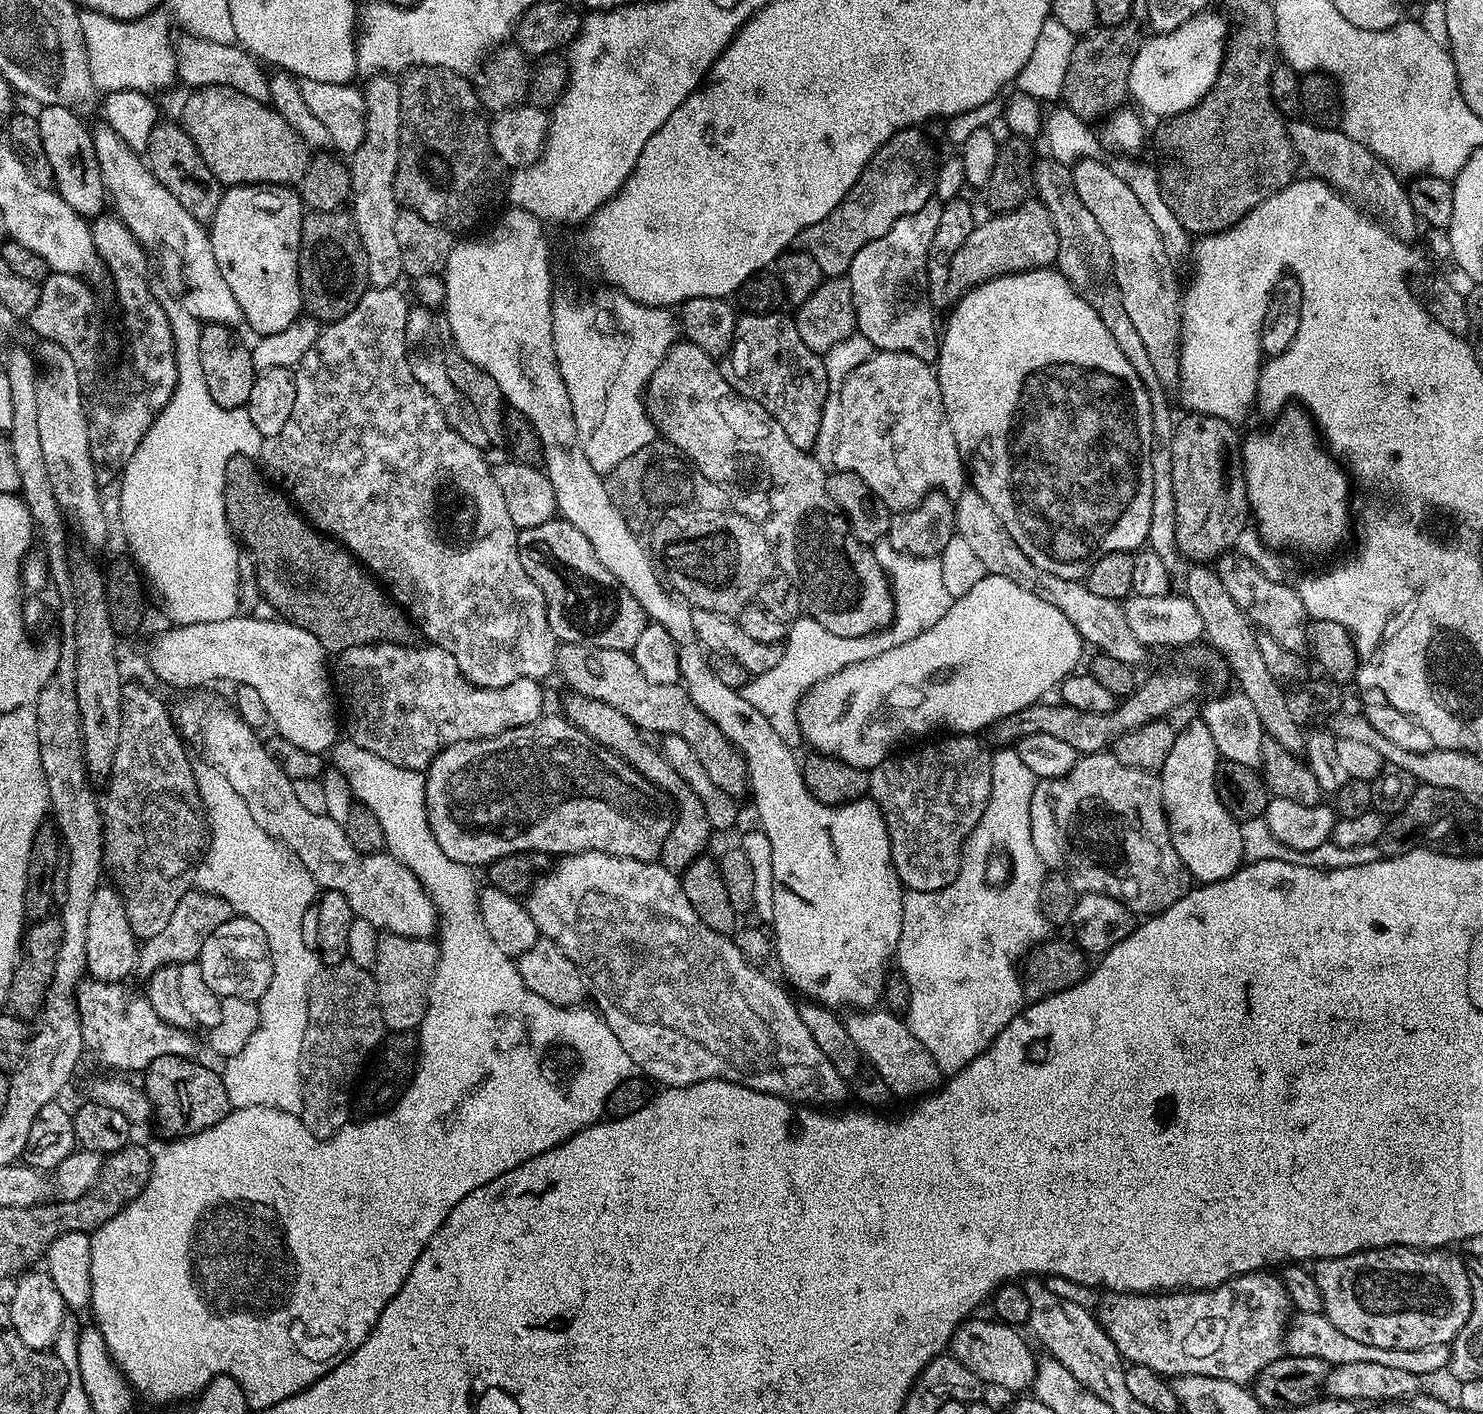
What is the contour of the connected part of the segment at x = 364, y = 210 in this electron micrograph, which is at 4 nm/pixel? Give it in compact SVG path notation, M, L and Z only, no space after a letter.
M380 74L363 89L366 102L366 138L362 146L351 153L352 199L350 211L362 238L362 250L366 250L368 283L373 288L390 288L399 285L404 276L402 254L398 250L398 238L394 235L394 222L402 211L394 194L394 174L400 157L400 131L402 130L402 98L400 80L388 74Z

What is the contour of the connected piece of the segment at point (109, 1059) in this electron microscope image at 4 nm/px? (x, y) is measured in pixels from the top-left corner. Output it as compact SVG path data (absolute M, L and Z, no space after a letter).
M91 978L80 981L76 989L76 1008L80 1012L84 1046L89 1053L93 1052L106 1067L117 1068L120 1074L143 1073L154 1058L197 1055L191 1031L162 1022L162 1018L154 1014L147 995L127 992L124 987L123 983L107 984Z

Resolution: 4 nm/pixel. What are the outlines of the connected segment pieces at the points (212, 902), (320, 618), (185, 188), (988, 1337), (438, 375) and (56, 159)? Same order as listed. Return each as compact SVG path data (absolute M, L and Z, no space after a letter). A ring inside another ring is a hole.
M199 890L182 894L174 914L166 921L165 928L160 933L154 934L154 938L143 941L139 945L136 972L139 975L142 974L141 977L147 978L154 974L154 970L164 968L167 964L179 966L199 961L200 951L206 938L210 938L210 934L214 934L214 930L218 930L218 926L222 926L227 920L233 919L233 916L232 901L218 898L218 894Z
M232 456L230 462L226 462L224 505L228 527L238 528L256 552L257 560L260 561L260 583L268 596L272 597L272 603L284 615L292 617L294 626L310 630L310 634L318 638L325 653L339 654L350 646L363 644L401 644L410 648L417 643L418 629L408 613L388 595L373 579L368 569L339 540L309 523L294 507L293 501L265 479L253 457Z
M179 123L155 124L150 130L150 138L146 142L146 150L142 157L149 170L153 172L154 178L178 198L178 202L197 219L198 223L211 225L214 214L218 214L218 202L223 198L225 189L220 180L214 178L210 166L206 166L190 134L186 134L186 130Z
M996 1318L990 1320L969 1319L960 1325L964 1336L954 1337L954 1355L957 1360L963 1360L966 1370L974 1370L978 1378L986 1386L992 1384L996 1388L1005 1388L1008 1392L1023 1393L1031 1389L1032 1380L1036 1376L1038 1356L1028 1349L1017 1329L1010 1324L1003 1324Z
M412 306L408 309L406 318L406 350L408 351L408 361L410 370L414 370L414 378L422 382L422 390L430 394L438 402L442 414L446 418L449 426L455 430L470 446L481 450L489 447L490 441L486 430L482 427L482 421L478 419L478 413L474 411L474 406L457 388L454 382L450 382L450 377L446 375L446 358L444 353L446 345L440 341L440 328L436 325L433 309L423 306Z
M45 104L39 111L35 113L35 117L38 131L42 134L46 158L50 158L54 191L66 202L66 206L70 206L70 210L74 210L78 215L85 218L99 217L105 211L106 193L89 125L84 125L75 116L77 113L66 106Z

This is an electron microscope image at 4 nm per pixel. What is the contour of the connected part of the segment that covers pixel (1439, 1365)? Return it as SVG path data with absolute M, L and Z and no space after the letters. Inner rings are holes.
M1296 1312L1289 1319L1284 1333L1284 1347L1287 1355L1301 1356L1302 1358L1318 1358L1326 1361L1329 1366L1345 1364L1346 1362L1379 1362L1386 1366L1395 1366L1401 1370L1410 1370L1410 1374L1421 1378L1432 1376L1435 1372L1444 1372L1448 1367L1450 1355L1449 1345L1422 1346L1418 1350L1386 1350L1378 1346L1366 1346L1342 1334L1334 1322L1330 1322L1323 1312L1306 1314Z

